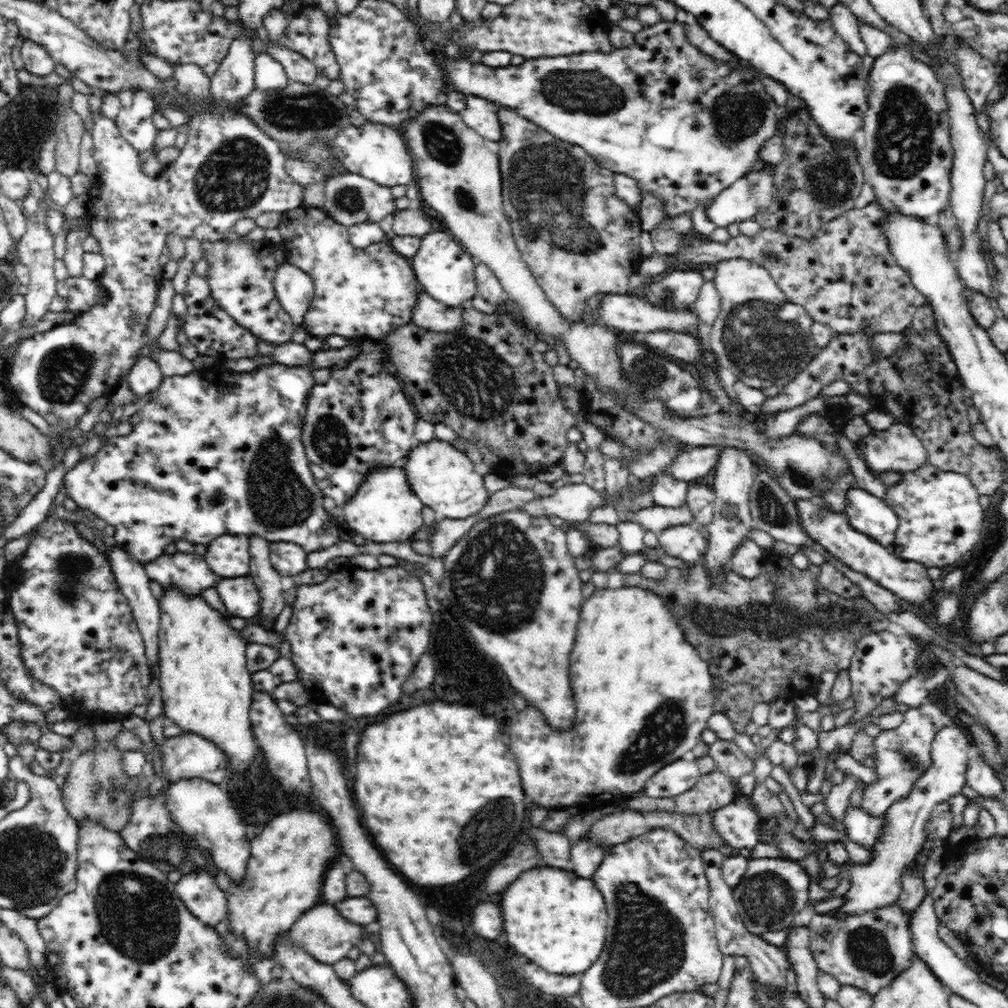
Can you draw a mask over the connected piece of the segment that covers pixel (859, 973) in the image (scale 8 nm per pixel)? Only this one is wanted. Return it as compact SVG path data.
M897 903L868 911L866 914L856 915L854 918L846 918L840 924L837 924L836 919L832 919L832 915L818 913L811 918L809 930L810 952L819 970L831 974L843 986L866 991L872 998L885 986L888 986L900 972L906 971L916 956L908 918Z

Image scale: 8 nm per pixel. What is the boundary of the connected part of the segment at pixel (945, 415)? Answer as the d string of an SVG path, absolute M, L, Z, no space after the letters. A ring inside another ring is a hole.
M920 306L915 312L912 322L906 326L906 340L904 348L896 350L894 356L875 356L874 338L876 333L867 332L866 328L856 333L840 333L835 335L824 348L818 350L810 357L809 363L796 375L796 378L782 388L782 392L775 398L768 398L754 413L760 417L770 417L777 413L788 411L803 406L812 398L819 396L826 385L842 380L849 384L849 393L854 392L864 397L874 407L884 406L886 398L893 396L901 403L902 414L894 419L895 423L908 426L922 445L928 451L928 464L944 472L964 473L975 485L980 496L992 496L1002 482L1006 481L1004 466L1000 460L1001 454L992 448L984 448L976 441L972 434L972 426L966 414L966 406L962 404L966 386L960 380L956 363L952 356L948 355L948 347L945 346L940 334L936 332L936 324L933 322L932 307Z

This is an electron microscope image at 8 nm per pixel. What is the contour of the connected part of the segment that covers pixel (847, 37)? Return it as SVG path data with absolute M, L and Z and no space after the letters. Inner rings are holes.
M836 2L830 8L829 13L829 20L831 20L840 37L844 38L844 42L847 42L848 49L852 49L852 52L856 53L857 56L866 56L867 47L862 41L860 29L858 29L858 19L855 14L839 2Z

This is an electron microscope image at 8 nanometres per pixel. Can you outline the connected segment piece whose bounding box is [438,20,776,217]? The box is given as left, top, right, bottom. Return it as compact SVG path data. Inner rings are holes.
M658 21L651 27L644 27L642 32L634 34L634 42L630 46L624 46L622 49L612 48L608 53L574 53L570 56L558 57L536 57L526 59L520 65L510 65L502 68L492 68L479 62L472 62L468 57L450 58L443 51L438 50L440 55L440 64L443 64L446 81L452 82L458 86L459 92L462 94L472 94L484 100L497 103L501 107L511 108L520 113L520 116L527 118L537 124L540 128L551 132L554 136L559 137L561 141L568 141L583 148L594 160L597 160L603 167L614 173L630 176L636 180L638 188L641 189L640 195L646 194L656 195L656 199L660 199L660 204L664 207L664 211L672 217L684 213L690 213L703 203L707 206L712 202L720 192L727 187L732 186L736 180L746 176L751 172L752 166L758 160L758 152L764 144L764 140L772 138L776 134L776 103L772 97L766 92L764 85L759 80L762 75L758 73L758 69L753 68L746 60L738 60L738 64L731 62L720 62L710 57L694 47L688 41L688 37L684 32L682 22L666 22Z

